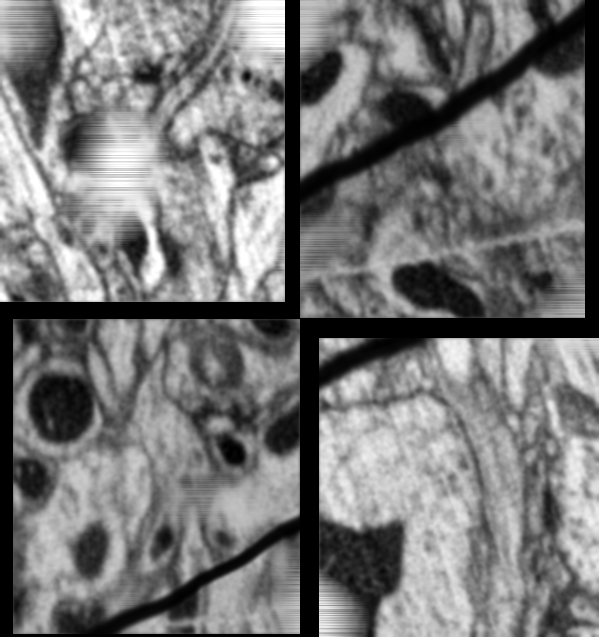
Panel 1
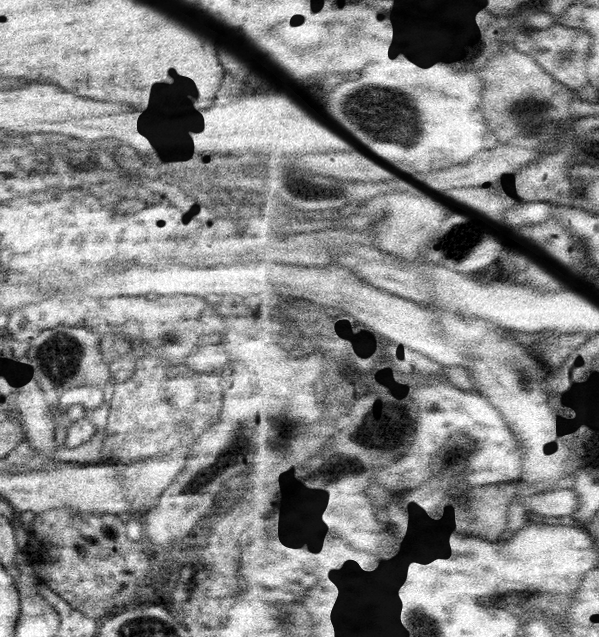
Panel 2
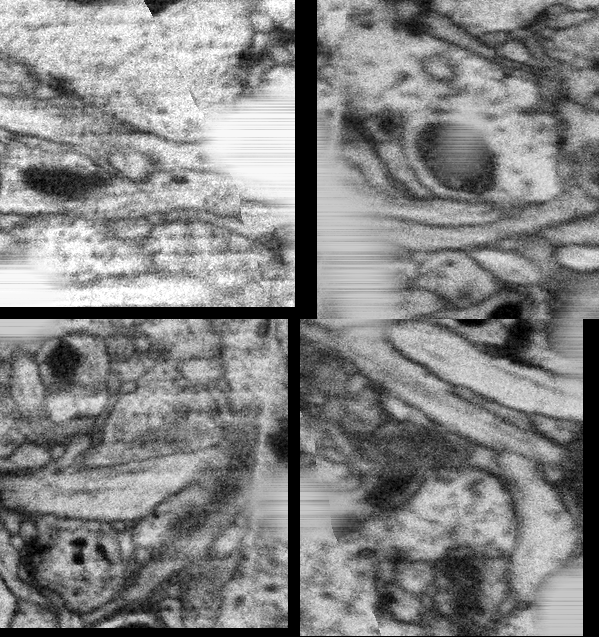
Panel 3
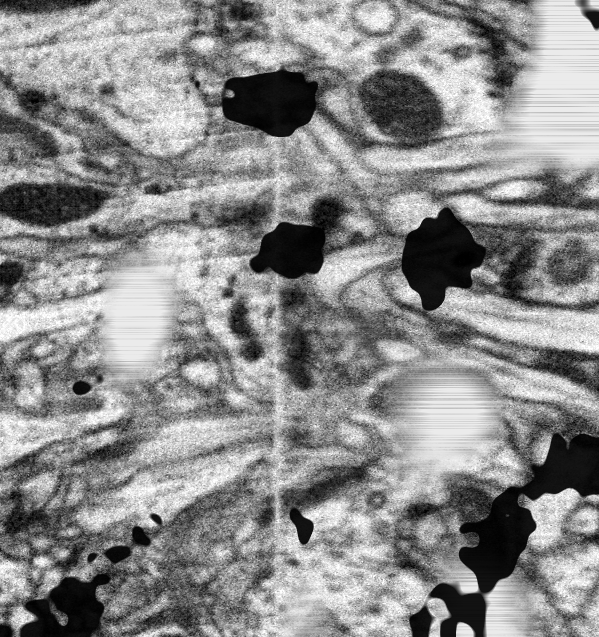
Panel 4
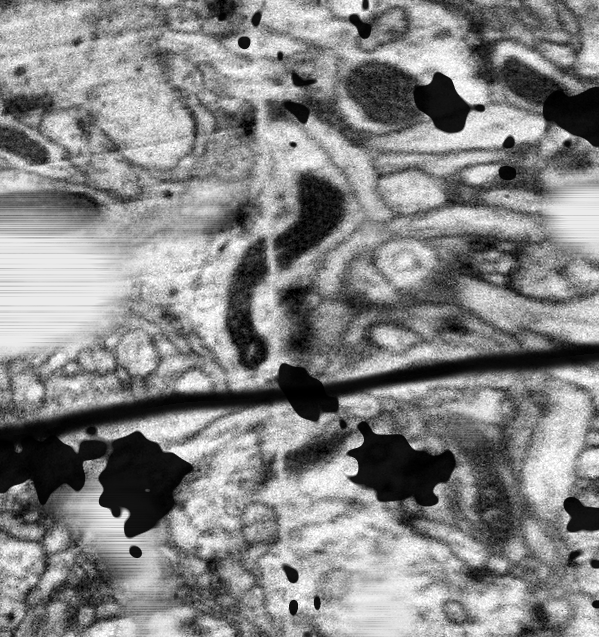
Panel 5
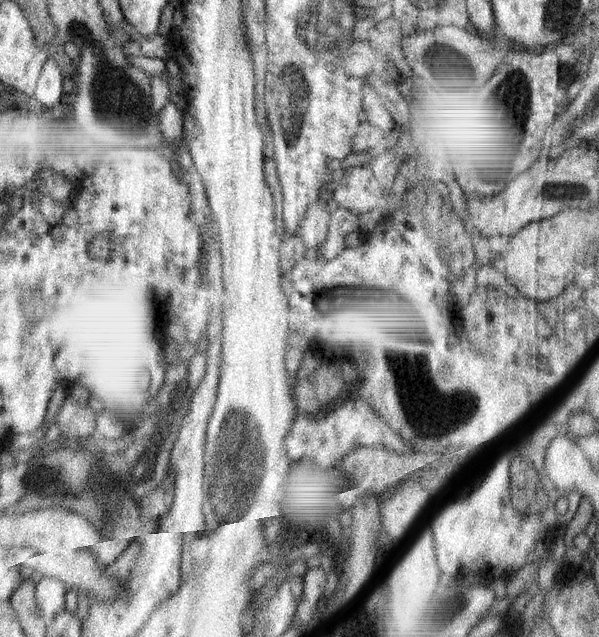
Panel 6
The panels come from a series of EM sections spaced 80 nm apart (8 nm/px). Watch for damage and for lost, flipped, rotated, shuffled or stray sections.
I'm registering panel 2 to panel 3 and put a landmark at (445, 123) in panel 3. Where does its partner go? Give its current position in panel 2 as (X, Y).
(367, 84)

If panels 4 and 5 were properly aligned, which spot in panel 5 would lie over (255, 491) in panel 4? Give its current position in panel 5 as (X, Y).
(257, 455)

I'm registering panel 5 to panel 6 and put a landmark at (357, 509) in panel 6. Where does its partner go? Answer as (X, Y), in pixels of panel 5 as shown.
(426, 233)

